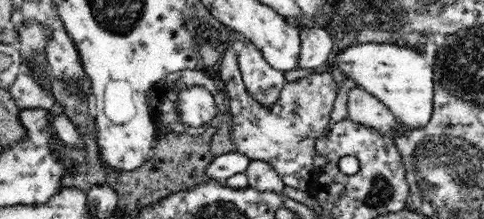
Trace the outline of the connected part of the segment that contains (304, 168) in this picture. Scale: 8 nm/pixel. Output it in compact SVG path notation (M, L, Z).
M235 34L235 38L227 40L234 42L234 45L227 46L227 52L219 63L219 72L214 77L227 97L233 121L231 138L236 151L248 156L251 161L269 163L287 186L299 190L311 189L309 176L314 169L313 157L317 156L315 140L323 136L322 132L329 124L333 102L339 90L337 83L328 71L314 72L293 82L286 81L279 100L273 106L265 108L255 97L251 97L251 93L247 93L238 65L238 47L241 46L241 42L247 43L250 40L243 34Z

